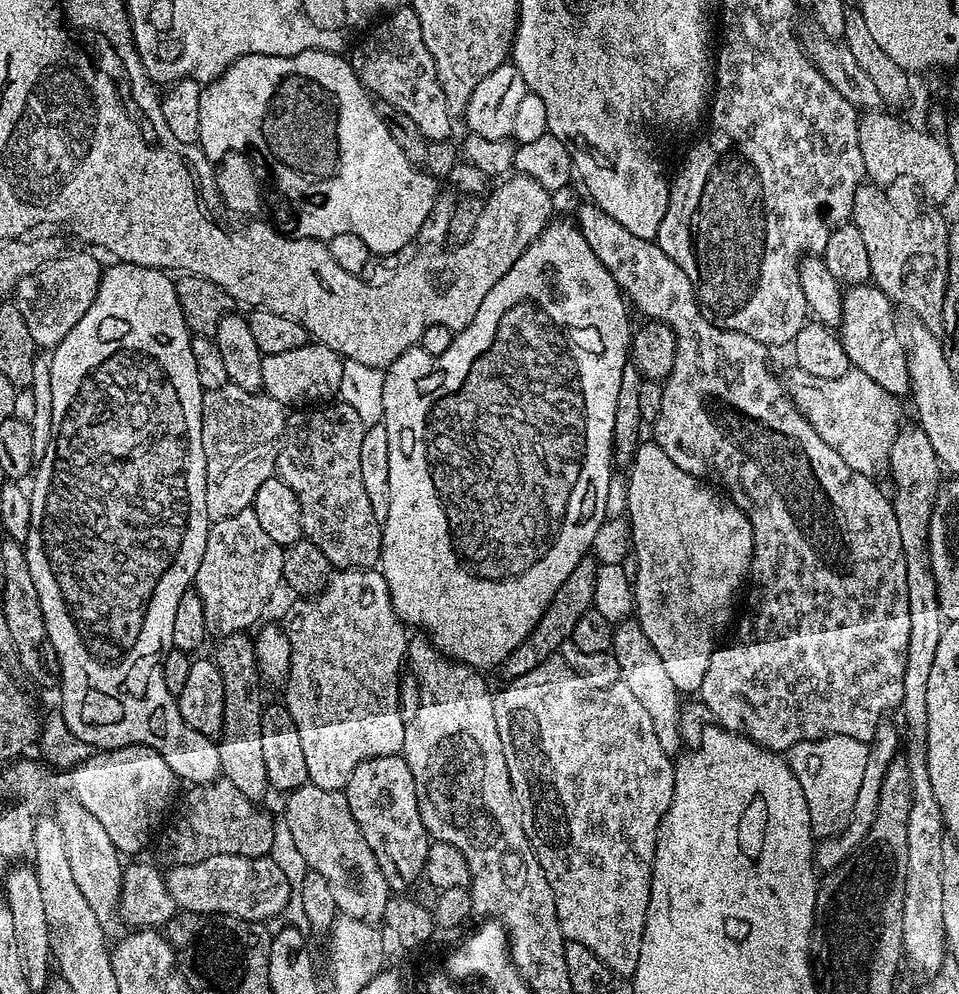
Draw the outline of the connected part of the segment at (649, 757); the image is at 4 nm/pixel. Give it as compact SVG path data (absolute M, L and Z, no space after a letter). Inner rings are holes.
M554 655L546 662L542 662L542 666L534 666L530 674L522 674L517 680L508 680L506 686L508 688L495 693L494 718L498 722L498 734L502 738L502 750L506 754L510 782L520 807L522 826L546 874L546 882L550 882L550 890L554 890L554 906L558 910L558 922L562 926L564 939L586 946L586 950L594 953L615 976L631 978L638 966L638 953L642 951L642 934L646 926L646 910L650 902L652 863L658 830L674 798L676 769L673 757L668 756L666 750L662 750L654 734L654 726L650 723L650 714L646 714L646 710L638 703L638 698L634 698L634 694L625 684L617 682L609 688L590 686L590 682L577 676L576 671L559 655Z

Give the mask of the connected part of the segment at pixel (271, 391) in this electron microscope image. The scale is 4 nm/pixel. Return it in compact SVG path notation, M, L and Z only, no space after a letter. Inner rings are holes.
M315 342L298 346L298 350L286 350L286 354L270 354L264 356L262 362L263 391L285 406L312 406L317 402L328 402L339 393L343 365L344 360L337 352Z

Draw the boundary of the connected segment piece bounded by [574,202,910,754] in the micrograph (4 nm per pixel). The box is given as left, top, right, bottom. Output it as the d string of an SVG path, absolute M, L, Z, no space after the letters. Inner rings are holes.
M585 202L580 209L577 210L576 216L574 215L575 223L578 225L582 238L586 238L586 243L590 245L590 250L594 250L594 254L598 254L598 262L602 262L602 266L606 266L606 270L610 270L610 274L614 278L614 282L620 287L621 292L630 301L631 307L636 308L641 312L641 317L657 320L666 326L670 326L670 330L674 330L674 338L676 339L676 353L674 354L674 370L670 370L667 380L663 381L664 393L662 394L662 410L658 410L658 418L651 425L652 436L651 439L658 446L662 446L662 451L670 457L670 462L674 462L674 466L679 466L681 470L686 470L691 476L695 476L697 480L703 480L709 485L715 486L717 489L722 490L723 495L727 496L732 503L736 504L740 511L746 514L746 518L752 527L752 566L750 569L750 580L752 584L747 589L748 604L752 608L748 608L744 612L744 617L739 620L735 625L736 637L727 644L721 643L714 650L714 654L710 658L710 666L706 666L706 674L702 678L702 686L698 693L699 703L708 707L709 717L719 727L726 729L728 732L734 732L742 736L748 737L753 740L755 744L760 744L763 748L769 748L771 752L778 752L781 754L787 753L789 748L793 748L798 742L806 742L807 740L820 740L824 736L845 736L846 738L858 738L865 742L871 742L874 738L874 730L885 719L884 716L888 711L899 709L902 702L902 682L906 674L906 650L910 642L910 602L906 598L906 558L902 554L902 538L898 535L898 518L892 509L892 501L887 495L883 496L878 489L875 488L873 477L859 476L856 472L850 470L850 466L846 466L846 462L842 462L842 458L838 458L838 450L834 450L830 446L826 446L826 442L822 442L822 438L818 438L818 434L810 426L810 422L805 416L798 411L797 408L792 407L791 400L786 395L785 387L776 381L774 373L768 369L768 352L770 352L769 345L758 342L754 338L750 338L741 332L734 330L726 330L725 328L717 328L711 320L705 316L700 303L696 300L696 291L690 282L690 278L686 274L686 270L682 270L682 266L675 264L670 257L667 256L661 249L659 244L647 240L646 238L637 238L634 234L630 234L630 230L626 230L626 226L622 226L622 222L614 222L614 218L610 218L610 214L603 212L598 205L591 202Z

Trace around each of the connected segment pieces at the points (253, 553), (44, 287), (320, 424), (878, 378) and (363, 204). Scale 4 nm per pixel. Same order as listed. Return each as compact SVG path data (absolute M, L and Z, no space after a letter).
M251 508L230 518L215 521L206 538L206 554L198 566L194 591L202 598L208 636L219 638L234 632L247 633L248 627L264 612L272 595L282 588L284 548L258 522Z
M68 250L50 263L42 265L34 274L30 274L16 283L14 303L18 306L18 310L26 322L26 327L30 330L30 338L34 338L37 349L56 348L62 342L62 338L66 338L66 334L70 334L70 330L74 330L74 326L78 326L82 314L86 314L86 310L90 310L90 306L98 294L101 275L102 264L99 264L90 253Z
M328 402L311 410L300 410L297 416L289 415L287 428L276 459L275 475L286 486L294 490L298 506L302 510L303 539L314 542L333 569L376 568L380 563L382 546L382 522L370 506L370 497L366 494L366 485L362 483L362 438L366 425L354 406L343 402Z
M871 283L849 287L843 293L842 314L838 335L848 355L848 363L855 371L866 374L874 382L897 398L910 392L908 353L905 341L896 333L896 320L892 317L894 305L881 288Z
M306 50L293 56L271 56L270 54L246 54L238 58L216 80L211 81L200 93L198 106L198 146L204 155L213 162L219 162L231 152L247 154L259 167L268 171L268 180L280 199L280 209L276 212L275 223L279 231L293 238L310 238L311 240L330 241L338 234L358 234L366 242L369 253L383 254L386 252L399 253L408 243L415 241L419 228L426 221L438 197L437 181L429 176L406 158L398 143L387 128L387 122L382 112L375 108L373 97L358 74L352 69L351 63L341 53L323 52L322 50Z

